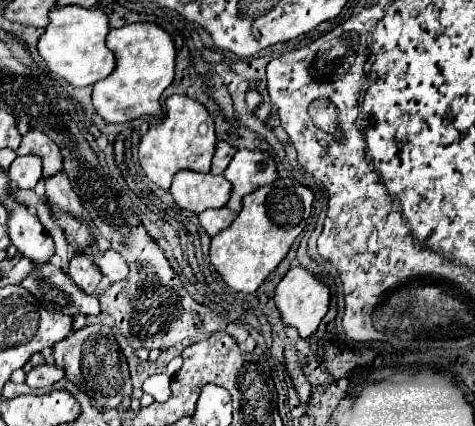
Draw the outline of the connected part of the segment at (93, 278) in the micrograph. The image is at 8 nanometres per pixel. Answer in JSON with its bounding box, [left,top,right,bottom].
[70,254,102,294]

